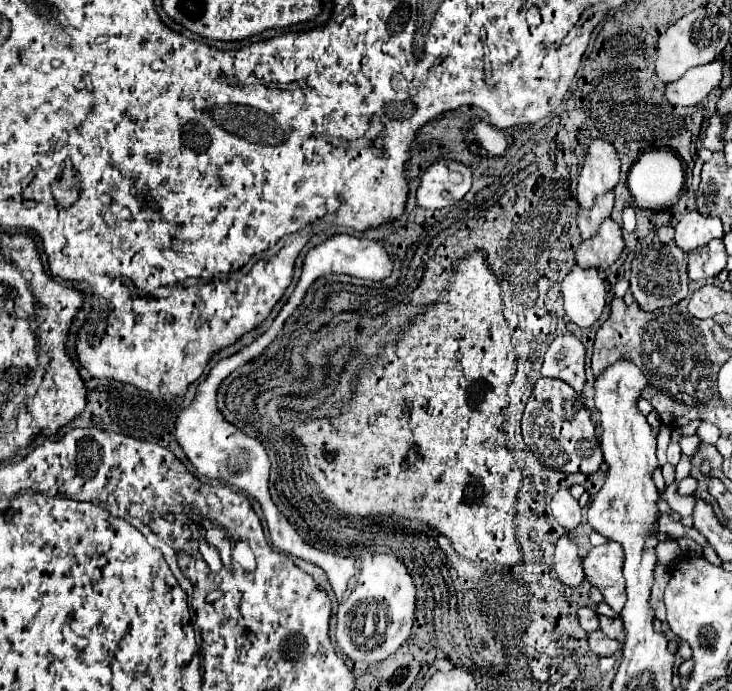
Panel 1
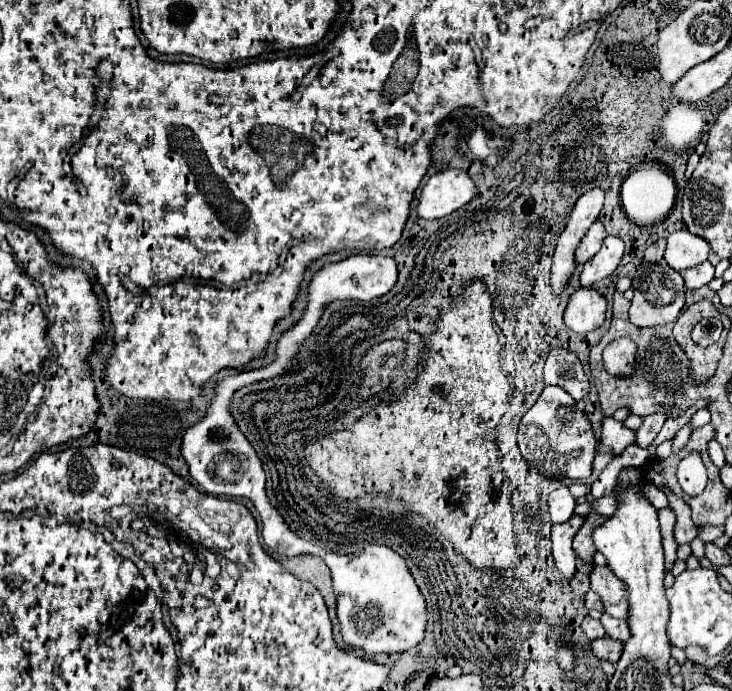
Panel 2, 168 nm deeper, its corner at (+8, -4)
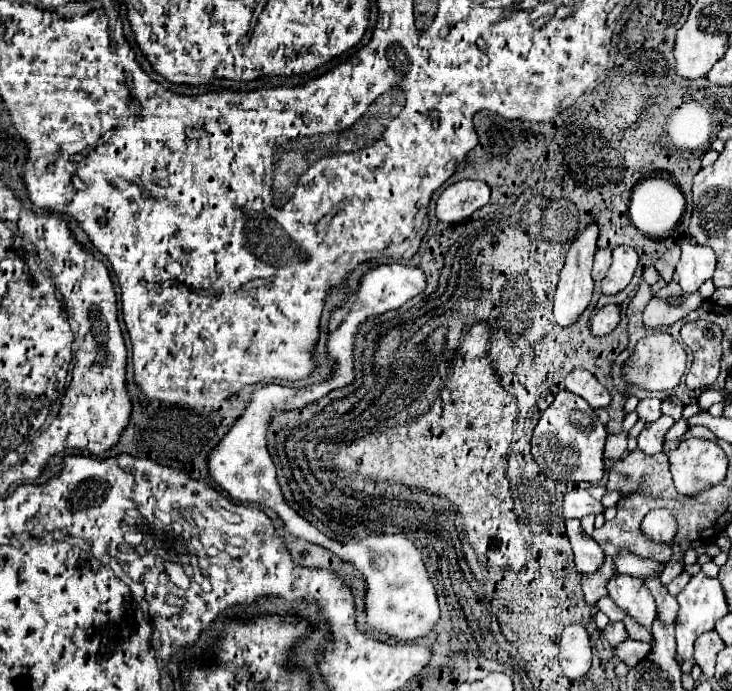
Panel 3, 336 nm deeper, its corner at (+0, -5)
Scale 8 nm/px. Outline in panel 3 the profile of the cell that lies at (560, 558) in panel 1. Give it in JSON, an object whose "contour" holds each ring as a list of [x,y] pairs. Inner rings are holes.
{"contour":[[[566,520],[566,534],[574,550],[574,562],[578,572],[588,574],[600,570],[604,564],[602,548],[586,534],[580,534],[580,520]]]}

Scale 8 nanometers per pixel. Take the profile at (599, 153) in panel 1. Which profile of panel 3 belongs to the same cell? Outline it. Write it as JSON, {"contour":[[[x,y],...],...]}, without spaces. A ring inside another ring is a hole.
{"contour":[[[590,224],[570,246],[566,264],[560,272],[556,296],[554,296],[554,320],[558,322],[560,328],[568,328],[570,324],[574,324],[590,304],[592,290],[594,290],[594,280],[592,280],[590,272],[592,272],[592,260],[594,260],[594,252],[596,252],[596,240],[598,240],[598,228],[596,228],[596,224]]]}

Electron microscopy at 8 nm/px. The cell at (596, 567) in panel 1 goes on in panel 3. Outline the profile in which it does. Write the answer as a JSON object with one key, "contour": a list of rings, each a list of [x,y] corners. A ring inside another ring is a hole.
{"contour":[[[626,574],[616,576],[608,582],[608,594],[620,608],[624,608],[636,622],[646,628],[650,628],[658,616],[656,602],[642,578],[632,578]]]}

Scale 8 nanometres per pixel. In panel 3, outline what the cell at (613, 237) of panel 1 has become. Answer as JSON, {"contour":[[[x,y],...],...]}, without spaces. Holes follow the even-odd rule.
{"contour":[[[620,246],[612,254],[614,254],[614,262],[612,262],[606,278],[602,280],[604,294],[622,292],[630,284],[634,272],[636,272],[636,266],[638,266],[638,254],[630,246]]]}

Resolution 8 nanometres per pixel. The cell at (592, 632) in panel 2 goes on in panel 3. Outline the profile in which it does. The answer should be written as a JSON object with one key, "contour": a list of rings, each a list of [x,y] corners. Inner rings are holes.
{"contour":[[[610,622],[610,624],[606,626],[606,630],[602,630],[602,634],[604,634],[604,638],[606,638],[612,646],[616,646],[616,644],[620,644],[620,642],[624,642],[624,640],[628,638],[626,628],[624,628],[622,622]]]}

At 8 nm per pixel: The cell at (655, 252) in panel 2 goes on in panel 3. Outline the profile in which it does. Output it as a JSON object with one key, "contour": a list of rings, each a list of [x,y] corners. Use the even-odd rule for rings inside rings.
{"contour":[[[672,246],[672,248],[656,262],[656,268],[658,268],[658,272],[662,274],[662,278],[664,278],[666,282],[672,280],[672,274],[674,274],[674,268],[676,268],[678,260],[680,260],[680,248],[678,248],[678,246]]]}

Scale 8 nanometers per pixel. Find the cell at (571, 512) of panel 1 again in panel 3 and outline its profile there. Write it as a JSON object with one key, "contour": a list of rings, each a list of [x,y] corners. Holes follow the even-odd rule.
{"contour":[[[574,488],[564,496],[564,516],[566,518],[584,518],[588,514],[602,514],[604,506],[600,500],[592,498],[588,490],[584,488]]]}

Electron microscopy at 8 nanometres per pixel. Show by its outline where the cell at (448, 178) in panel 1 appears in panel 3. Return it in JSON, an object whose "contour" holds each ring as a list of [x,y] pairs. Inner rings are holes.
{"contour":[[[462,180],[450,184],[436,202],[436,216],[442,222],[458,222],[472,212],[486,206],[490,200],[490,188],[480,180]]]}

